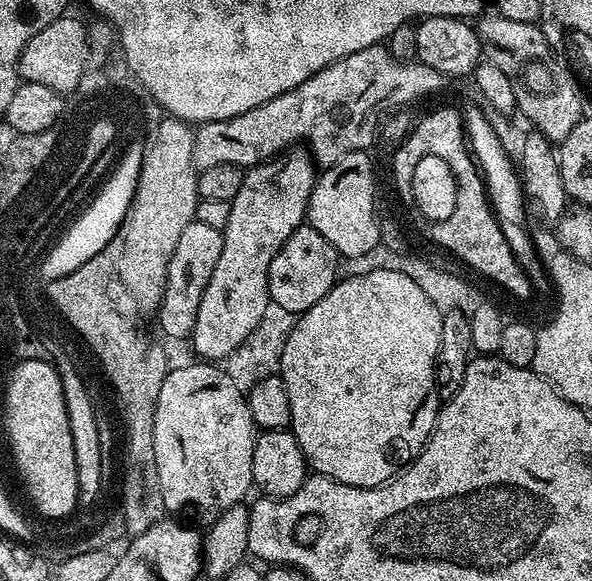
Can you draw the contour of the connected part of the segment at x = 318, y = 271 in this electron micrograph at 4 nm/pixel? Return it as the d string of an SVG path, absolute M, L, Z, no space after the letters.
M309 223L302 224L295 230L295 234L291 234L291 238L287 238L287 242L283 242L279 254L271 258L270 301L278 303L294 314L305 312L311 306L315 306L315 302L319 302L319 298L327 295L337 283L337 263L339 257L331 242L327 242L327 238L323 238L323 234L319 234L319 230L315 230Z

